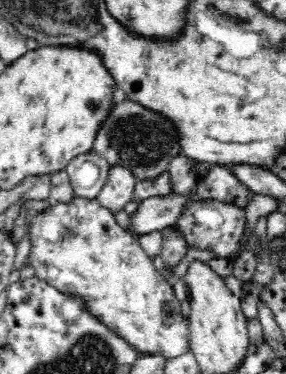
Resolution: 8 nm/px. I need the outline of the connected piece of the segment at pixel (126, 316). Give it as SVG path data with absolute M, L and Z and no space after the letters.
M75 195L67 202L57 201L57 204L37 212L30 210L25 222L31 244L28 273L44 280L61 295L79 299L87 313L124 338L138 352L163 353L165 357L171 358L190 348L188 319L181 316L184 303L173 295L171 282L157 272L137 238L121 228L113 213L96 198L86 199Z

